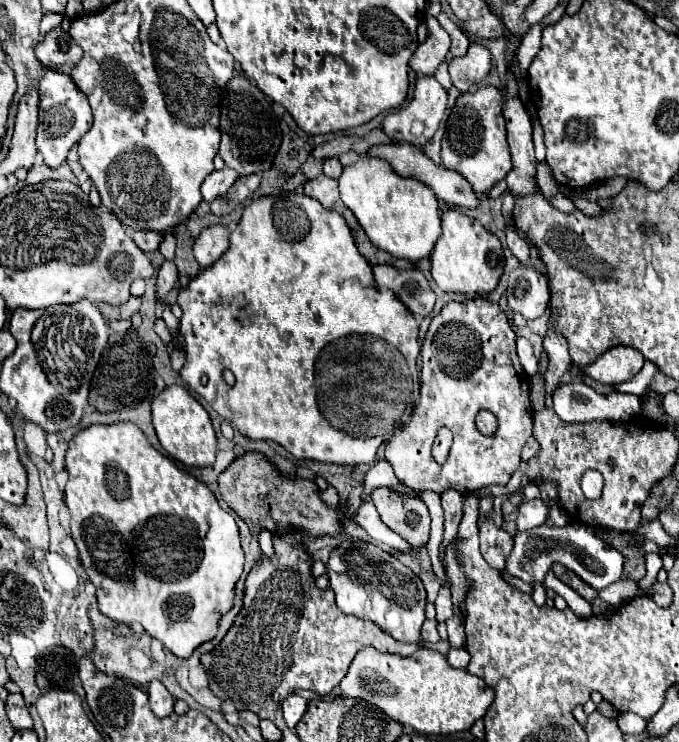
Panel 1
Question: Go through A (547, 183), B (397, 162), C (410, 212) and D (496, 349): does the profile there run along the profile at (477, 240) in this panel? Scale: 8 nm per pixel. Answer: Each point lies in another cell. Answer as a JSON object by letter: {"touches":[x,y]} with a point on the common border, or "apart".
{"A":"apart","B":{"touches":[454,208]},"C":{"touches":[439,234]},"D":{"touches":[476,295]}}

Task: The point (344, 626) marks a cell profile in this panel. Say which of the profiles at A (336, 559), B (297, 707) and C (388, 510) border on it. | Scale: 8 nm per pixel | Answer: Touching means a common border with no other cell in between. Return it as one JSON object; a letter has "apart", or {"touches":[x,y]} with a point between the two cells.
{"A":{"touches":[367,619]},"B":{"touches":[283,699]},"C":"apart"}

